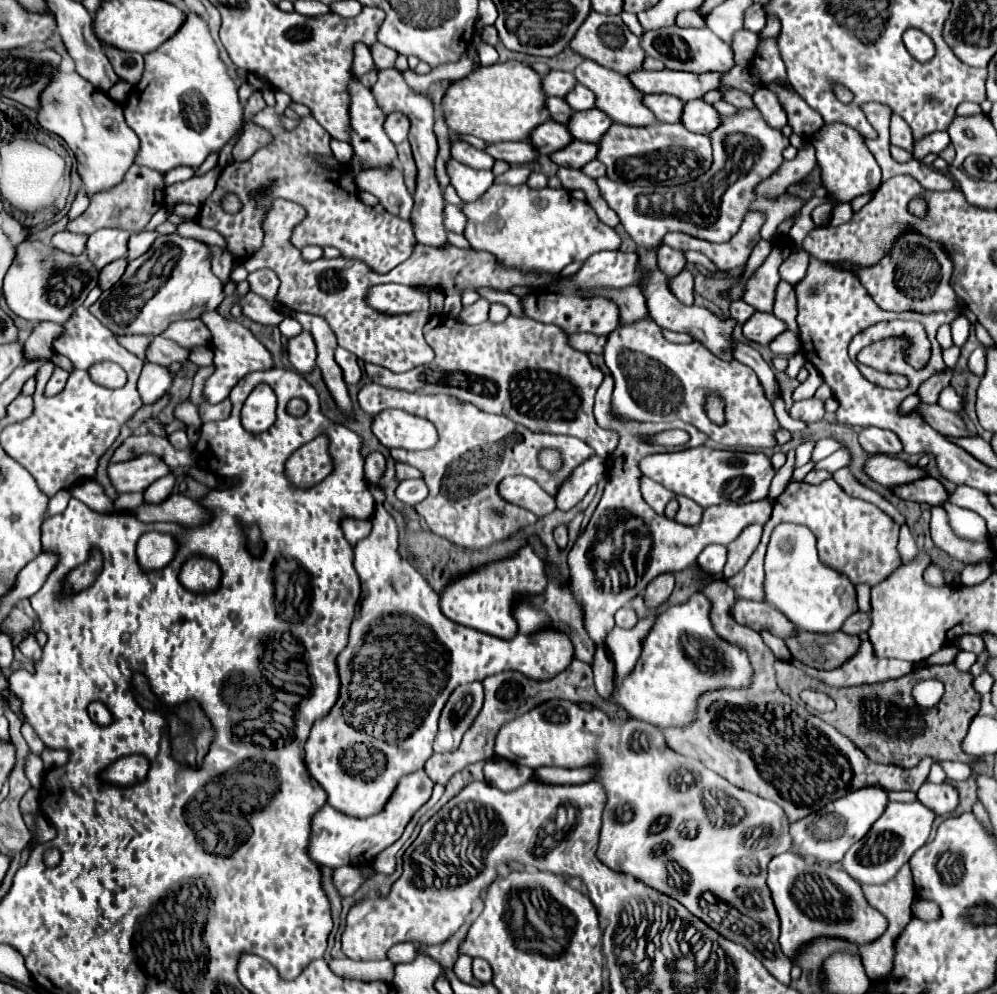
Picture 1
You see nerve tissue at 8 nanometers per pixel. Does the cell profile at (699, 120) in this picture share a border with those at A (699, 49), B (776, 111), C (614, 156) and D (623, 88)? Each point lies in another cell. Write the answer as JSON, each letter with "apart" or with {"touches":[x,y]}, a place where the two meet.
{"A":"apart","B":"apart","C":{"touches":[692,131]},"D":"apart"}

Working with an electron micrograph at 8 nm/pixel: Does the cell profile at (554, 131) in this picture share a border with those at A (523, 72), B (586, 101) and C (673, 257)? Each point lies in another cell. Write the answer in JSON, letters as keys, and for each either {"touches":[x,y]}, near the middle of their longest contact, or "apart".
{"A":{"touches":[535,128]},"B":"apart","C":"apart"}

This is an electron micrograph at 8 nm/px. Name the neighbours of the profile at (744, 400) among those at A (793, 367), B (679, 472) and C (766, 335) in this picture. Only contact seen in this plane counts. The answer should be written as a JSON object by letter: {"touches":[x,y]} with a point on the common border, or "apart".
{"A":"apart","B":{"touches":[743,449]},"C":"apart"}

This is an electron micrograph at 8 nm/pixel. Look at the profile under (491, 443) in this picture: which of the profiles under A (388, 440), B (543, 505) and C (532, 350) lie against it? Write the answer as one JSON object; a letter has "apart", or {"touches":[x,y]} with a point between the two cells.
{"A":{"touches":[415,415]},"B":{"touches":[518,505]},"C":{"touches":[488,412]}}

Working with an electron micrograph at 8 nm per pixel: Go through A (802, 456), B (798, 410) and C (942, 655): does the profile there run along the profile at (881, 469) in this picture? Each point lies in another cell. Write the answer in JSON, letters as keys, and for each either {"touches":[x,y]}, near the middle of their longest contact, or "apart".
{"A":"apart","B":"apart","C":"apart"}

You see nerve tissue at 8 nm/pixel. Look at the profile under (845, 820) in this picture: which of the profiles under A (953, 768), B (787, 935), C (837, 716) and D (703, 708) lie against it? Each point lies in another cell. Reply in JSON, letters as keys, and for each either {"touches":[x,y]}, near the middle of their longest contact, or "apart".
{"A":"apart","B":{"touches":[823,863]},"C":"apart","D":{"touches":[839,798]}}

